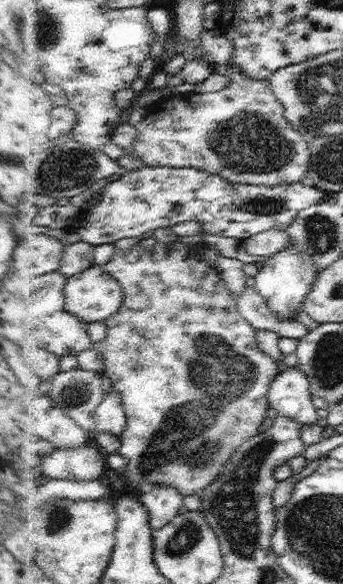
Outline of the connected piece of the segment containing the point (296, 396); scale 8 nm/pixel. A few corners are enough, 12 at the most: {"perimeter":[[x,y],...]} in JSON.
{"perimeter":[[287,368],[269,394],[279,416],[313,425],[320,420],[311,380]]}

